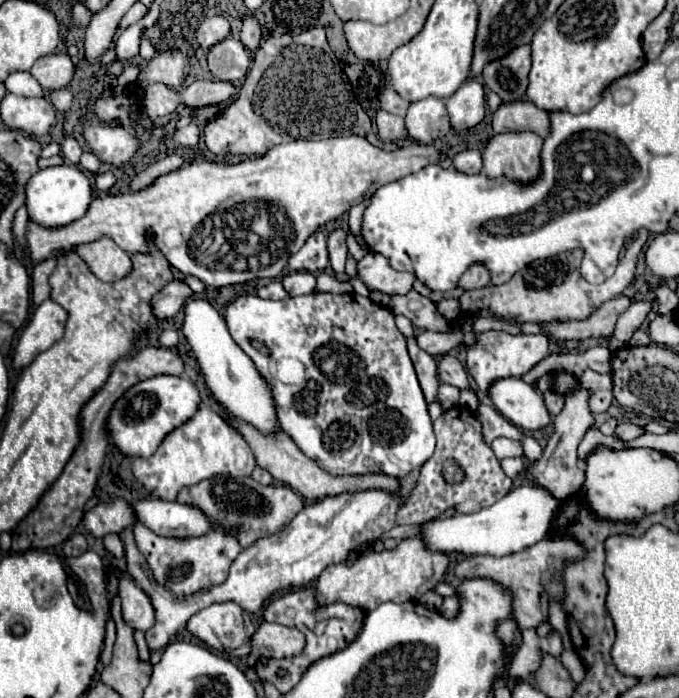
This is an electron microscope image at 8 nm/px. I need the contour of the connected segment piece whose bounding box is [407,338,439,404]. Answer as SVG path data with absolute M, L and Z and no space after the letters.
M409 338L407 340L407 348L409 348L409 356L413 360L413 366L415 366L415 372L417 372L417 378L419 378L419 384L421 384L421 390L425 394L425 402L431 404L435 398L437 398L437 362L433 356L427 356L427 352L423 352L419 346L417 346L417 340L415 338Z

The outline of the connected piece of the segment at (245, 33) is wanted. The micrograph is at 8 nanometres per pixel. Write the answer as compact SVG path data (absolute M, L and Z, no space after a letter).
M247 16L243 20L243 30L241 30L241 42L247 50L257 50L261 42L261 28L259 22L253 16Z

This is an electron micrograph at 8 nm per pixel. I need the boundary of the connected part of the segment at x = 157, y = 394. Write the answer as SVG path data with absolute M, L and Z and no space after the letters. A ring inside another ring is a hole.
M155 376L131 386L113 404L107 416L107 432L111 434L121 454L131 458L137 458L137 456L149 458L171 430L187 422L197 412L199 402L201 402L199 390L191 380L185 380L179 376ZM145 404L147 404L147 414L145 414Z

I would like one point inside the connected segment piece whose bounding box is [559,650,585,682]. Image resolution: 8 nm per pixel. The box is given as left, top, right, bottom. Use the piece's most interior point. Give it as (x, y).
(569, 659)

